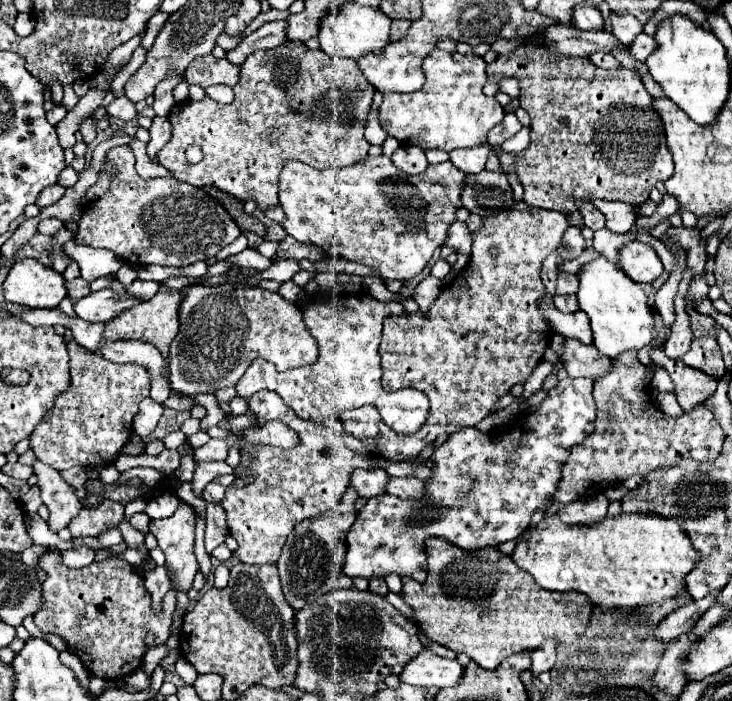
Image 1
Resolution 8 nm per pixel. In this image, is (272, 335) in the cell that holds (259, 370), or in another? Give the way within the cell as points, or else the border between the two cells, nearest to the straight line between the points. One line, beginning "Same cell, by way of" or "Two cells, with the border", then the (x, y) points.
Two cells, with the border (234, 387), (237, 387), (242, 373), (246, 372), (246, 369), (249, 368), (254, 359), (268, 359), (282, 371), (303, 366)

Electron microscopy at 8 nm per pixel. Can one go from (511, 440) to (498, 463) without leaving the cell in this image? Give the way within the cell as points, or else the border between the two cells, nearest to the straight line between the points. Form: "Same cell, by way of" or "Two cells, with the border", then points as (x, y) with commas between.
Same cell, by way of (509, 453)

